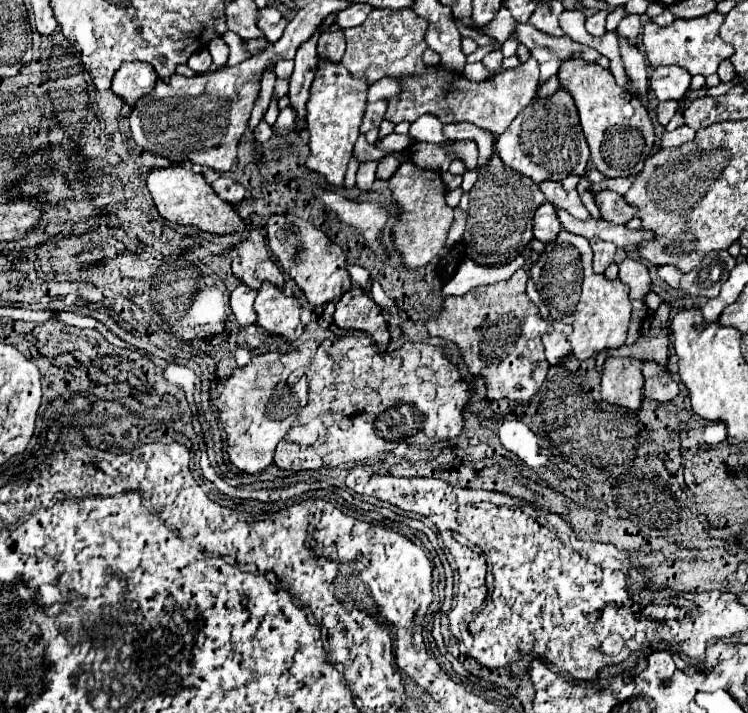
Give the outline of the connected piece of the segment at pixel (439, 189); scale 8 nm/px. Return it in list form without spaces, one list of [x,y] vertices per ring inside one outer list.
[[[406,161],[390,177],[390,189],[392,189],[392,197],[402,209],[402,217],[394,227],[396,247],[402,251],[404,265],[408,269],[422,267],[440,253],[440,249],[446,243],[448,229],[452,225],[452,207],[448,207],[444,199],[446,185],[442,183],[440,173],[420,169],[414,161]]]

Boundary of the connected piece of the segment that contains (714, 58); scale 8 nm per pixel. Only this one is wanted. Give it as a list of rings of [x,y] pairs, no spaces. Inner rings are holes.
[[[710,13],[696,19],[676,19],[668,27],[660,27],[652,19],[648,19],[642,27],[642,33],[644,33],[642,43],[650,65],[652,67],[678,65],[688,69],[692,75],[704,75],[704,77],[716,73],[718,63],[732,55],[732,47],[718,37],[718,27],[722,21],[724,21],[724,15],[720,13]]]

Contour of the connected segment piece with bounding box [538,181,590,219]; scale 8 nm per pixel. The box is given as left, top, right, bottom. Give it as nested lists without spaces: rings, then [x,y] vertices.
[[[542,181],[538,187],[552,205],[556,205],[560,209],[566,209],[576,219],[588,219],[590,217],[590,213],[586,211],[586,207],[580,201],[576,189],[566,191],[560,181]]]

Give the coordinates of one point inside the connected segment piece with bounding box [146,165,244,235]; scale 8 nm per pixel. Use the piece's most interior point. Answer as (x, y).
(181, 195)

